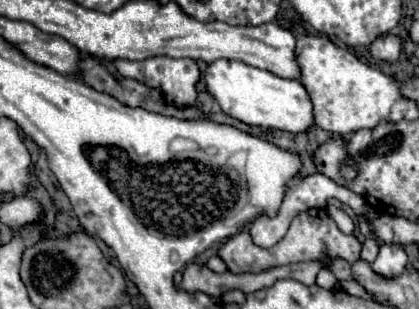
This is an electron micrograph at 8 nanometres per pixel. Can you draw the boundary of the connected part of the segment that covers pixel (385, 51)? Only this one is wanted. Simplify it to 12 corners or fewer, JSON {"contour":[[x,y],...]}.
{"contour":[[378,36],[368,52],[374,60],[398,60],[400,38]]}

